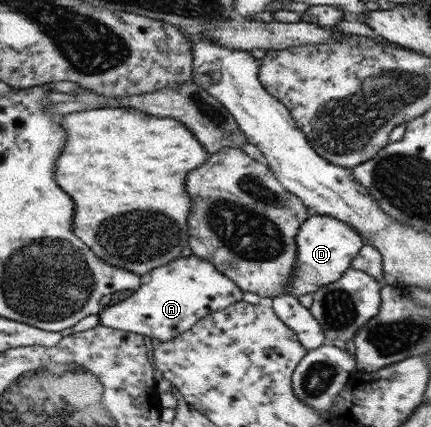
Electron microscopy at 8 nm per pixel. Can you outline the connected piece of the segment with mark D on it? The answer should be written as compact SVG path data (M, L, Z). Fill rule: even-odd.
M310 214L297 232L297 266L293 272L293 282L282 295L290 293L296 298L313 293L320 287L336 283L353 264L353 260L365 246L363 236L346 221L333 216Z

